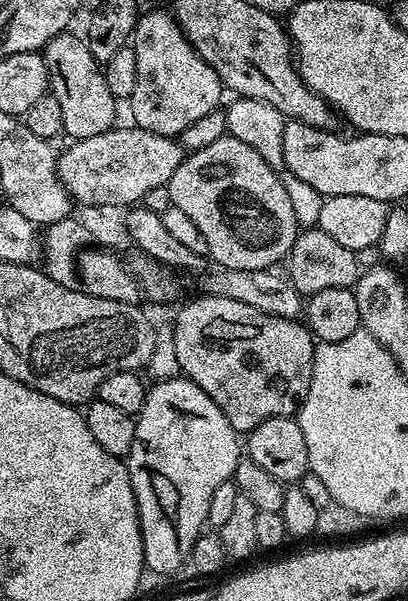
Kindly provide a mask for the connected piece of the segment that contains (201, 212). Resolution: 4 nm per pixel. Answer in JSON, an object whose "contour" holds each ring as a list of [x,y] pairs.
{"contour":[[[225,134],[218,138],[218,142],[202,146],[202,150],[188,152],[178,170],[174,170],[167,186],[172,207],[183,210],[194,221],[194,226],[202,230],[208,256],[216,259],[221,269],[271,269],[279,260],[281,263],[294,246],[298,225],[286,187],[281,180],[281,173],[268,165],[254,146],[248,146],[232,135]]]}

